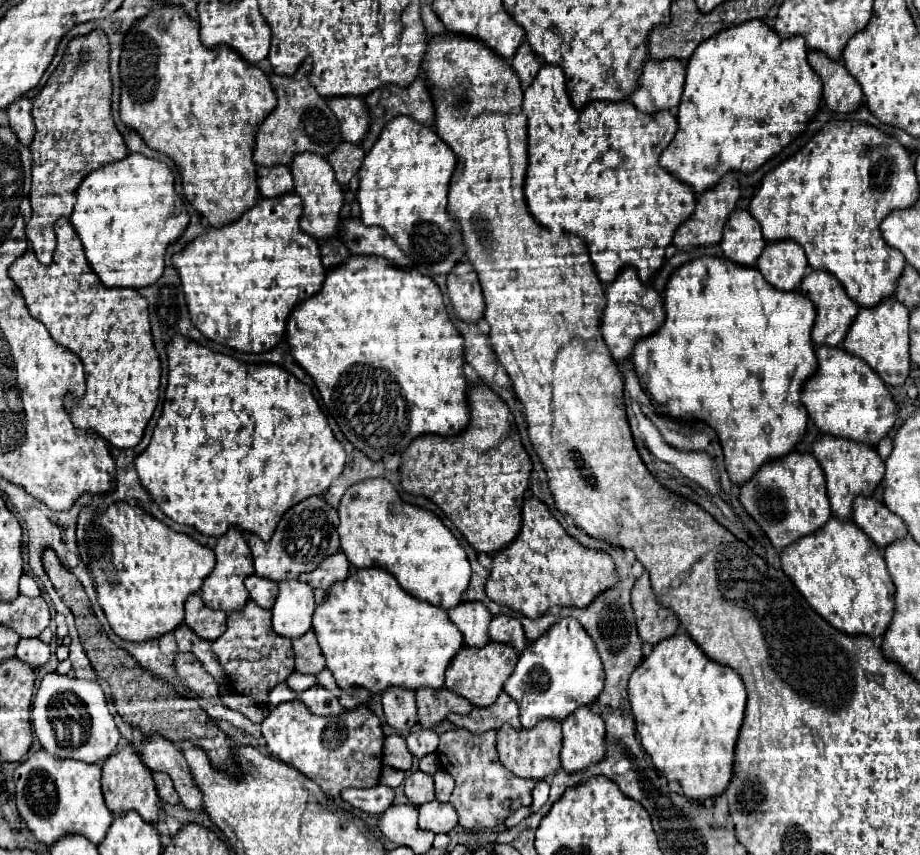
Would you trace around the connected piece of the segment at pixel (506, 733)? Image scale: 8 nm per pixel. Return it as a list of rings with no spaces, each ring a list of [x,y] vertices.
[[[539,721],[533,729],[521,729],[513,731],[509,725],[503,725],[497,731],[497,753],[503,767],[507,767],[511,773],[523,779],[543,781],[547,777],[553,777],[561,769],[561,723],[557,721]]]

